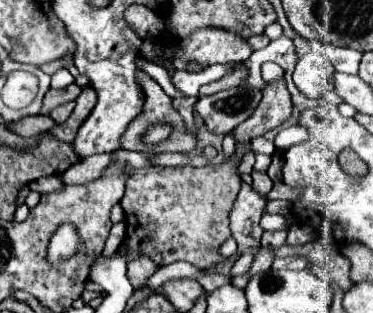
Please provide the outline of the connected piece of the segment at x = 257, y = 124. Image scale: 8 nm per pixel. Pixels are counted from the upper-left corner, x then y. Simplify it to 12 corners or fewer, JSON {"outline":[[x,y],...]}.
{"outline":[[284,80],[266,84],[264,98],[232,130],[236,144],[252,142],[290,118]]}

